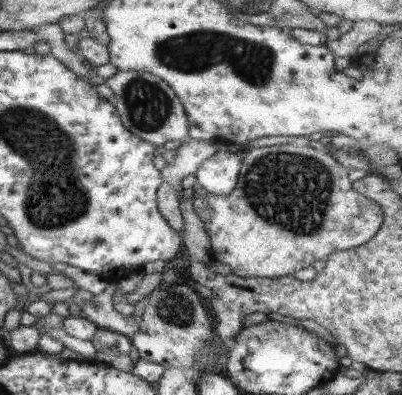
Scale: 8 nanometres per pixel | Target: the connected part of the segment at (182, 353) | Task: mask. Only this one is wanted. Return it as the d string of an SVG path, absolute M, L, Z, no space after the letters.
M181 281L171 284L164 288L154 289L150 296L146 308L143 309L139 322L139 331L129 339L132 341L133 348L139 352L141 360L155 362L164 368L192 368L195 360L205 354L205 348L213 342L212 320L208 318L206 302L202 296L196 292L190 281Z

